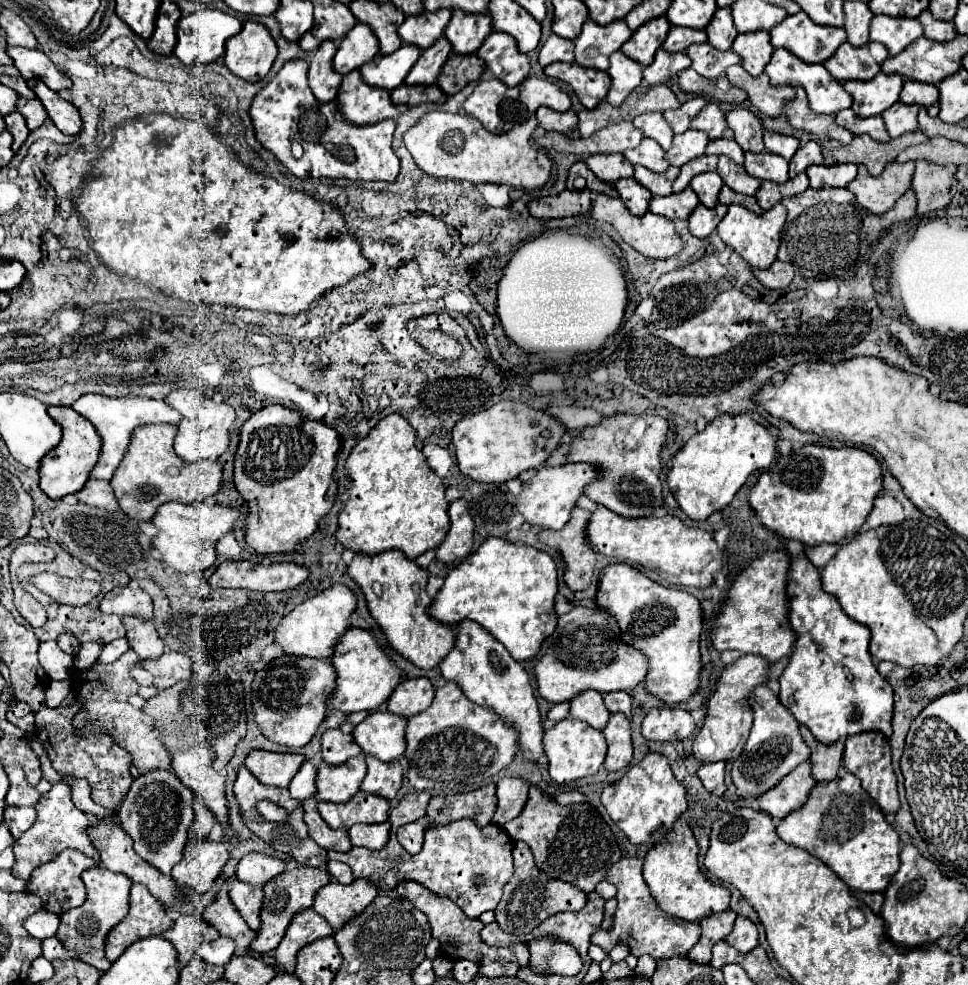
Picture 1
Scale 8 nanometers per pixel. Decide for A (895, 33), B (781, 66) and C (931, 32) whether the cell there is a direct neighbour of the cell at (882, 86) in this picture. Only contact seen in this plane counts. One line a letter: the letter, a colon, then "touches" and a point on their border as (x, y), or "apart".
A: apart
B: touches (848, 94)
C: apart

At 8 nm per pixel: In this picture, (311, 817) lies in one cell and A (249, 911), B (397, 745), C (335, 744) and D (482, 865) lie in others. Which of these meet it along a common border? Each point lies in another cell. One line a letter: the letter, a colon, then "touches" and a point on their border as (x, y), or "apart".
A: apart
B: apart
C: apart
D: touches (338, 850)

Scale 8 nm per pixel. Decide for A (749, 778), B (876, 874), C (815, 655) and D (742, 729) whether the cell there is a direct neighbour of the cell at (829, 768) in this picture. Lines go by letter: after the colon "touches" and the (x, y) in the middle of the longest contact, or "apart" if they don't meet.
A: touches (805, 741)
B: touches (827, 780)
C: touches (816, 738)
D: apart

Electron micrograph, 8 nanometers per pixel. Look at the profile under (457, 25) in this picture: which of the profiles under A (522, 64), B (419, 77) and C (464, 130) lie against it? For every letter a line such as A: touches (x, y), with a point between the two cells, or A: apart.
A: touches (483, 41)
B: touches (448, 41)
C: apart

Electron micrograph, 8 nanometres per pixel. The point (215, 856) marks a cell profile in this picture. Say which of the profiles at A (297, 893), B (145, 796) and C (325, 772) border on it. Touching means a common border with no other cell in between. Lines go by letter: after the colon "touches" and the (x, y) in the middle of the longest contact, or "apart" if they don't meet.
A: apart
B: touches (182, 855)
C: apart

